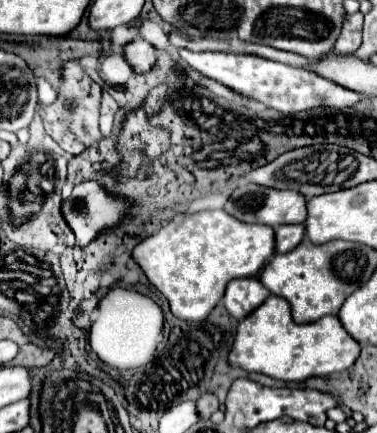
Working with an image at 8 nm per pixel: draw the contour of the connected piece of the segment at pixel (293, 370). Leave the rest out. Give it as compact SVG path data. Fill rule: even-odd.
M269 296L257 310L253 310L245 320L237 324L235 342L231 346L227 362L231 366L243 368L245 372L259 372L281 382L305 382L307 378L313 378L313 376L329 376L333 372L343 372L351 368L353 360L357 360L359 356L359 350L361 350L359 344L353 342L353 338L345 332L345 328L341 328L341 322L337 320L337 316L323 316L321 320L313 324L299 326L291 320L289 304L283 298Z

